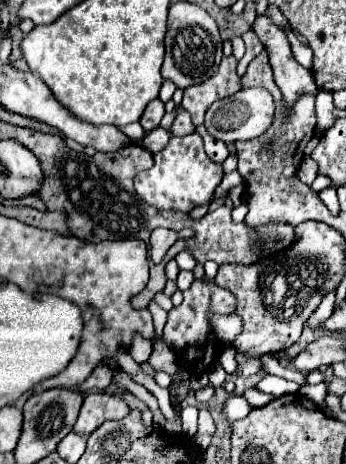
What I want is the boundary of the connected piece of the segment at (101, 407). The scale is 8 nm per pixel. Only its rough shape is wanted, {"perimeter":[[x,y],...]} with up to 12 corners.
{"perimeter":[[111,393],[83,399],[73,433],[89,435],[107,419],[121,419],[129,407]]}

